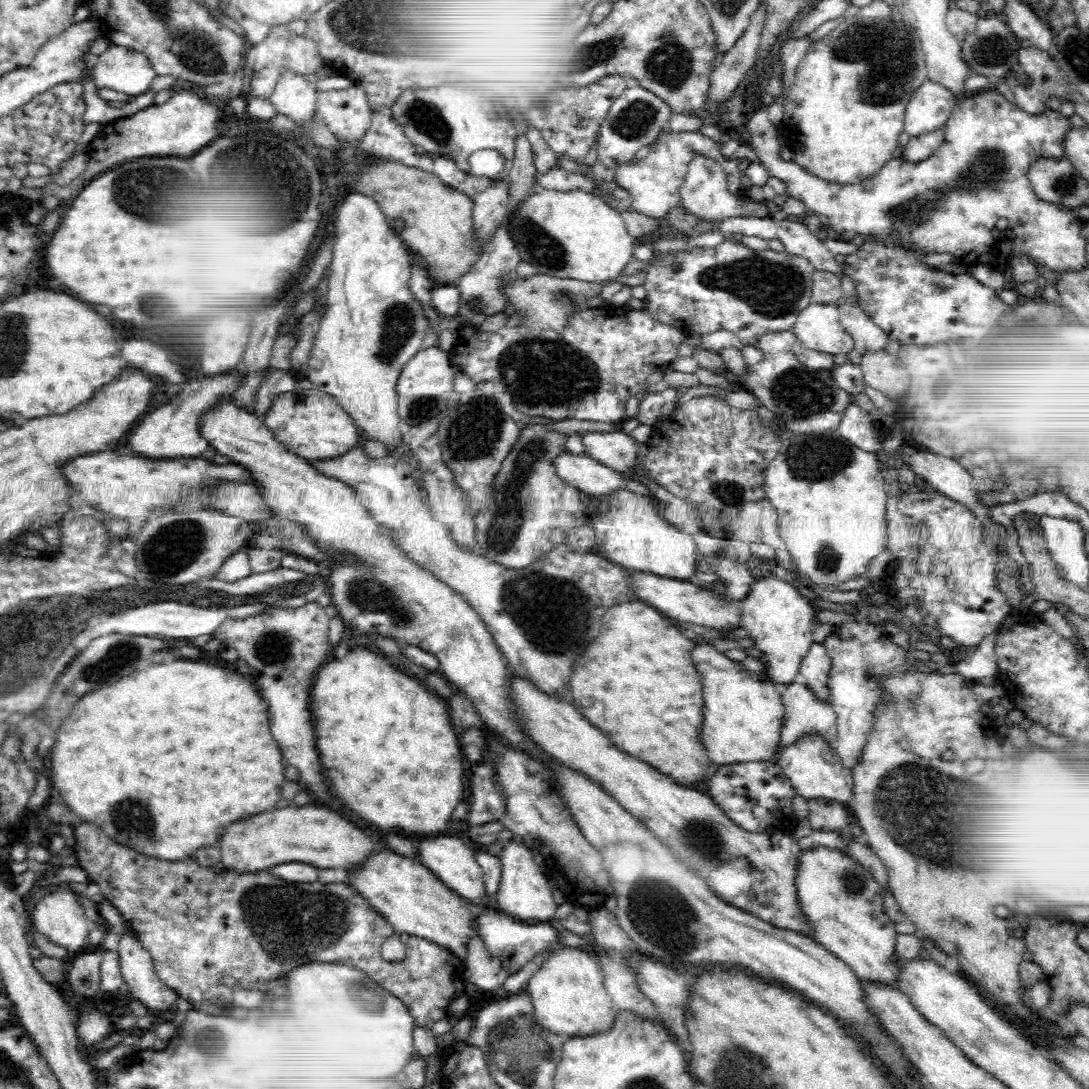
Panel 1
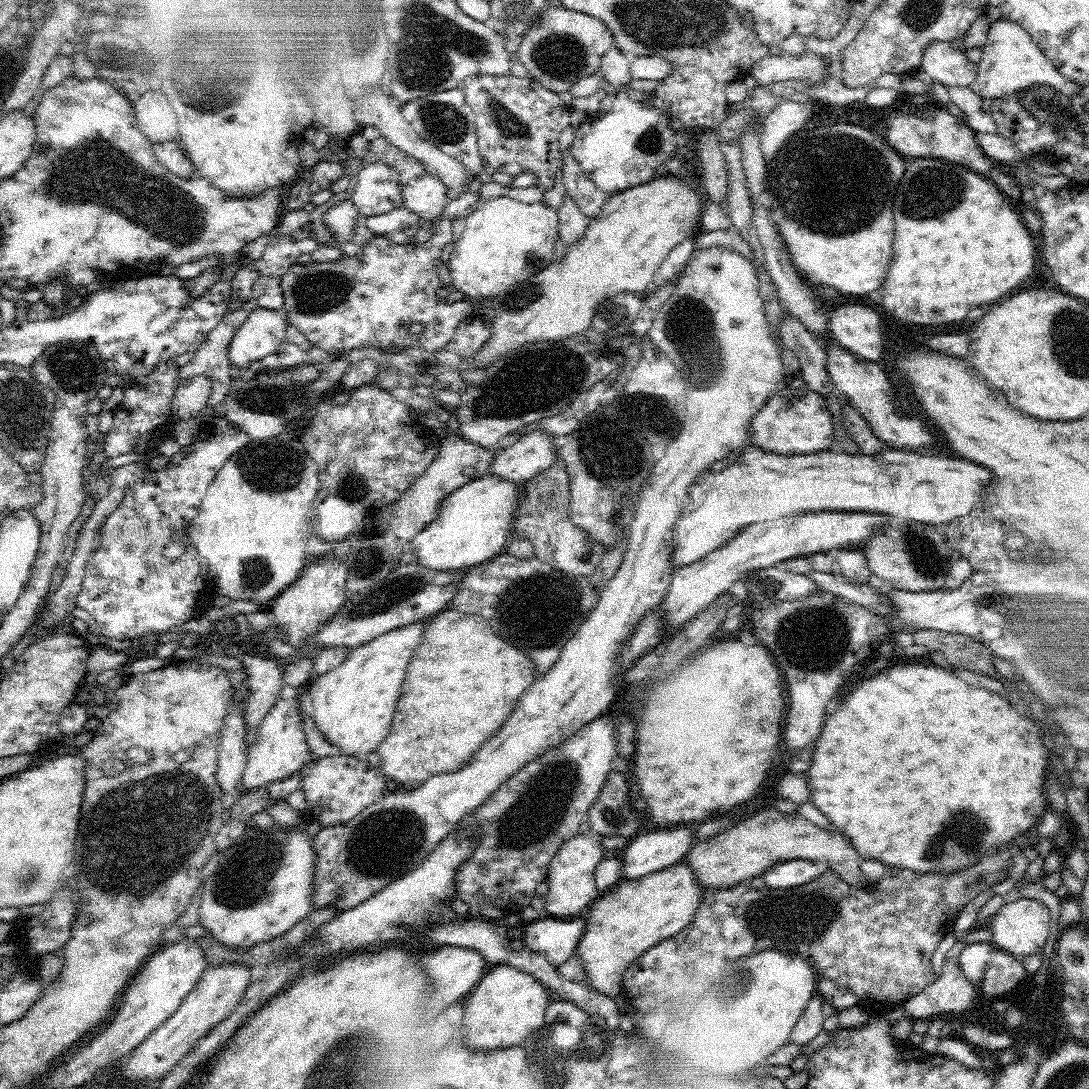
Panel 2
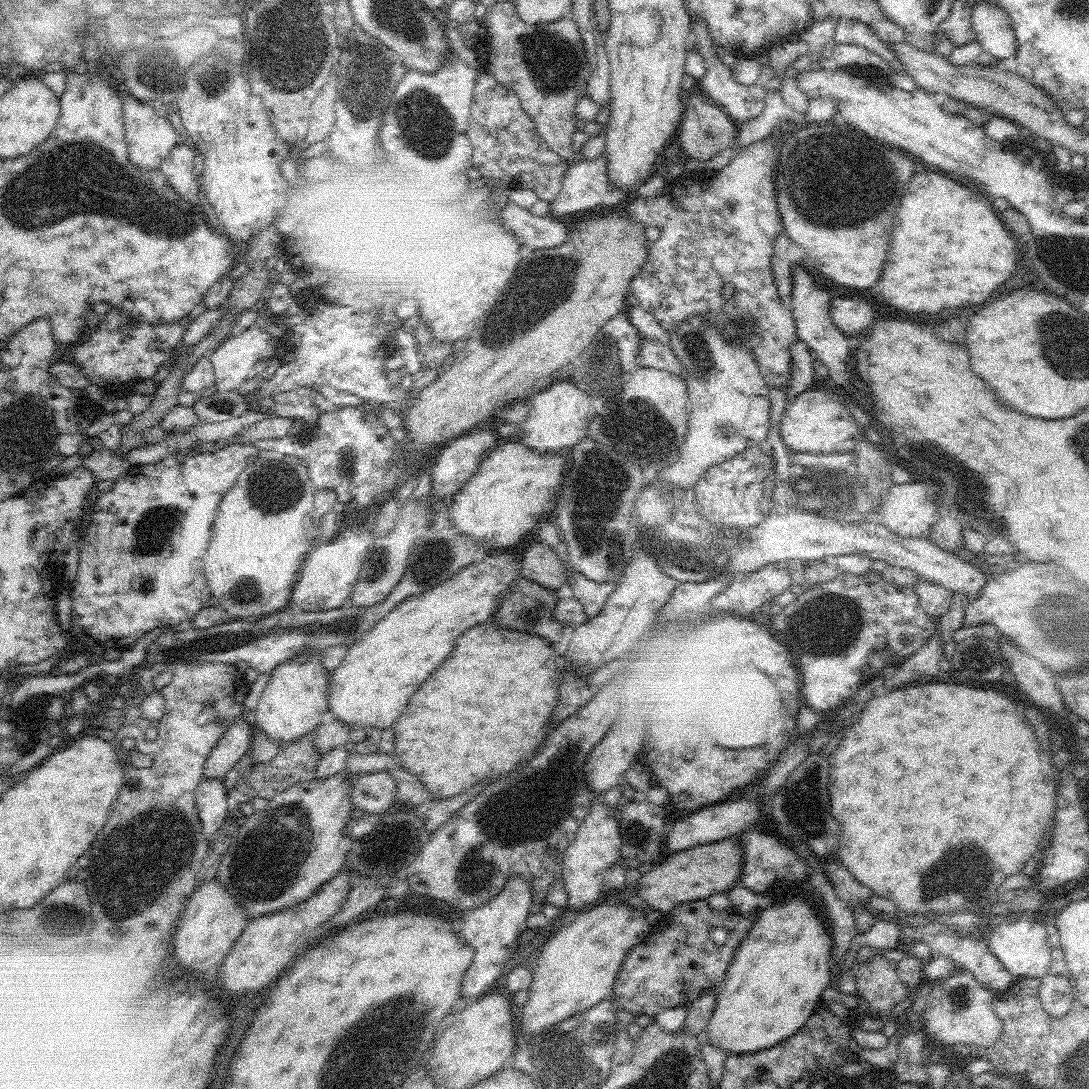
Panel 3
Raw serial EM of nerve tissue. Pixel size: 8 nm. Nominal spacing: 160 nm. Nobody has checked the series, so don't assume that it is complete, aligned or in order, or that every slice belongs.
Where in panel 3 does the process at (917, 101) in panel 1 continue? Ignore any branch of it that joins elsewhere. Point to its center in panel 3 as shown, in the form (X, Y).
(149, 138)

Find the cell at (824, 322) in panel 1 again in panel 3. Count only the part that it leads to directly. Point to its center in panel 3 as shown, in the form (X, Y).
(233, 362)

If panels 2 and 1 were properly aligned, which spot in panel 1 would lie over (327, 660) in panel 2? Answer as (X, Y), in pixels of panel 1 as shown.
(761, 660)

